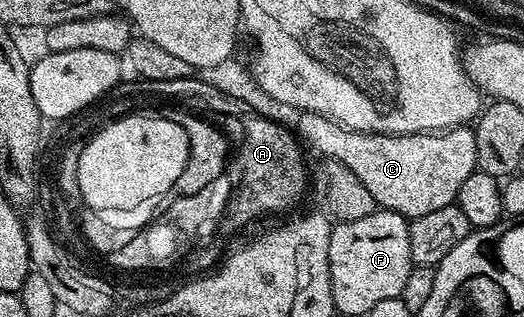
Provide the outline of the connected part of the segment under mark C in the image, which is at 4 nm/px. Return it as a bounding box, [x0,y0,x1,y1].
[298,112,477,218]

